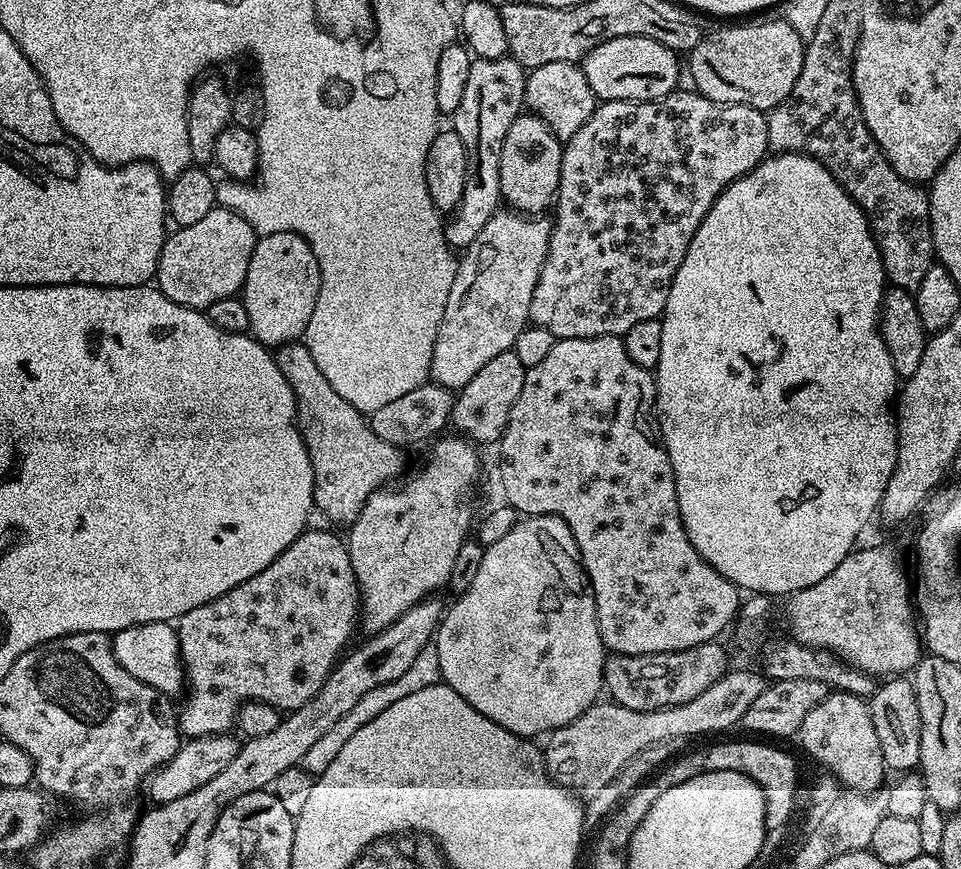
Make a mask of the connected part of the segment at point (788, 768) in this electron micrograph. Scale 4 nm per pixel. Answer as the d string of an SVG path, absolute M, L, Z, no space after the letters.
M746 740L740 744L725 741L721 748L716 748L712 752L706 752L706 766L716 766L718 762L725 767L735 767L737 771L746 774L751 778L761 790L766 798L766 824L765 835L769 845L782 845L784 834L788 822L794 810L794 800L796 798L796 786L798 784L798 766L793 756L782 748L772 746L770 742L757 740L752 742Z

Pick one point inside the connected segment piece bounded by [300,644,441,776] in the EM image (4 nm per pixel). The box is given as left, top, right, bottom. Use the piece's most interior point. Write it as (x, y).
(425, 671)

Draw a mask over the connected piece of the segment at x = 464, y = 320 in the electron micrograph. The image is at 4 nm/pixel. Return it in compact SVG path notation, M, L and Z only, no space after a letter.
M497 210L490 218L490 222L486 222L486 226L482 226L478 238L474 238L474 242L470 242L470 246L463 249L454 274L454 286L450 286L450 298L446 298L442 322L438 326L438 334L434 342L434 354L430 358L428 375L431 383L440 384L442 387L451 390L459 390L466 386L466 382L470 382L470 378L474 378L474 374L478 374L478 370L482 370L482 366L486 366L486 362L490 362L490 358L495 358L497 354L502 354L503 352L511 352L518 334L522 334L522 330L528 327L530 323L528 318L530 314L530 298L534 298L534 286L538 286L538 274L542 270L544 259L548 253L548 239L551 233L552 220L547 215L540 214L533 218L531 215L511 210Z

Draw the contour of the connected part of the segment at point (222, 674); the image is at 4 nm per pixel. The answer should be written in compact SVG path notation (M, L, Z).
M306 530L281 556L274 558L274 562L270 562L270 566L266 566L266 570L254 574L254 578L246 578L246 582L242 582L238 586L234 586L234 590L222 594L222 598L214 598L202 606L190 610L185 616L181 616L176 628L176 637L180 639L180 661L184 664L186 693L188 692L184 705L181 706L180 712L178 711L181 733L188 738L218 736L227 733L231 729L228 727L231 724L233 727L237 723L237 716L242 705L253 700L266 702L270 706L279 708L281 713L284 714L295 712L306 702L310 702L310 698L314 698L318 694L318 690L326 682L326 678L341 659L342 653L349 647L348 639L351 638L352 631L358 628L359 607L360 587L356 585L356 575L350 566L347 543L341 537L339 540L332 533L332 530Z

